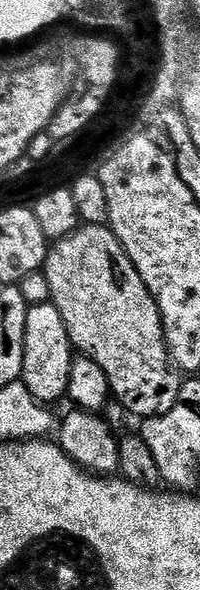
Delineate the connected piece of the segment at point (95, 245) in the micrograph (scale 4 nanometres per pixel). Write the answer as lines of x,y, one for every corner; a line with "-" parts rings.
80,225
79,229
72,232
68,238
58,239
58,241
48,249
45,273
49,280
49,292
51,293
50,302
55,305
57,312
61,312
61,320
69,332
72,347
74,347
80,355
87,357
89,360
93,360
93,362
105,372
105,376
108,377
110,393
113,395
114,401
119,402
125,408
129,408
129,412
132,416
139,420
156,418
173,409
173,407
181,401
184,379
181,377
180,371
176,369
172,363
171,351
167,349
167,341
163,335
163,321
159,315
157,304
153,300
149,288
145,288
145,280
141,280
141,276
137,272
133,260
129,260
125,248
117,240
115,233
107,226

